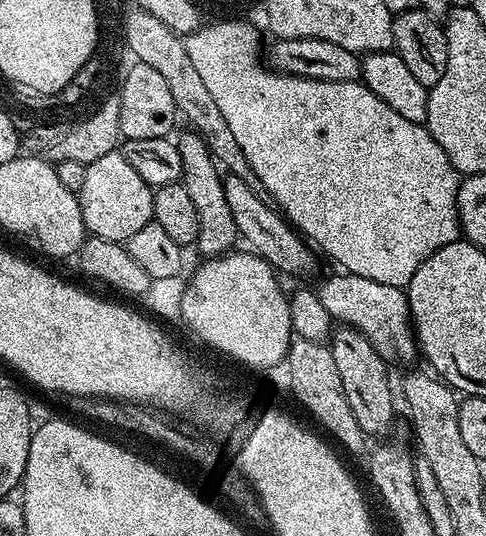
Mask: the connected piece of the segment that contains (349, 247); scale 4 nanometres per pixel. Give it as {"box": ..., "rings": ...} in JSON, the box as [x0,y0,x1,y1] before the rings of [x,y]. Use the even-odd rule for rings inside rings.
{"box":[183,20,461,290],"rings":[[[221,20],[218,24],[202,23],[200,28],[188,33],[183,41],[196,73],[203,78],[208,93],[219,106],[220,113],[223,114],[224,121],[232,131],[232,136],[239,142],[239,147],[243,150],[247,162],[250,163],[251,170],[263,182],[268,194],[271,194],[274,205],[314,249],[322,248],[338,264],[338,269],[405,290],[408,289],[415,270],[419,270],[419,266],[423,266],[423,262],[427,262],[427,258],[431,258],[435,250],[455,242],[461,236],[461,224],[457,221],[459,173],[453,168],[447,154],[443,152],[443,147],[439,146],[428,132],[425,124],[407,122],[407,118],[395,114],[395,110],[391,110],[391,106],[381,101],[364,82],[356,80],[323,82],[302,76],[284,76],[281,72],[274,72],[263,63],[263,44],[261,48],[261,40],[257,37],[256,30],[241,20]]]}

